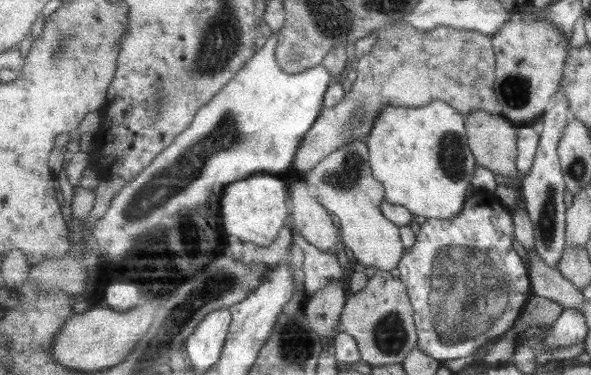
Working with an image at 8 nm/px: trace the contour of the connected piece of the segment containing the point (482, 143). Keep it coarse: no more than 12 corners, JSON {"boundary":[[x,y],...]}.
{"boundary":[[500,113],[467,114],[479,165],[519,178],[517,126]]}

